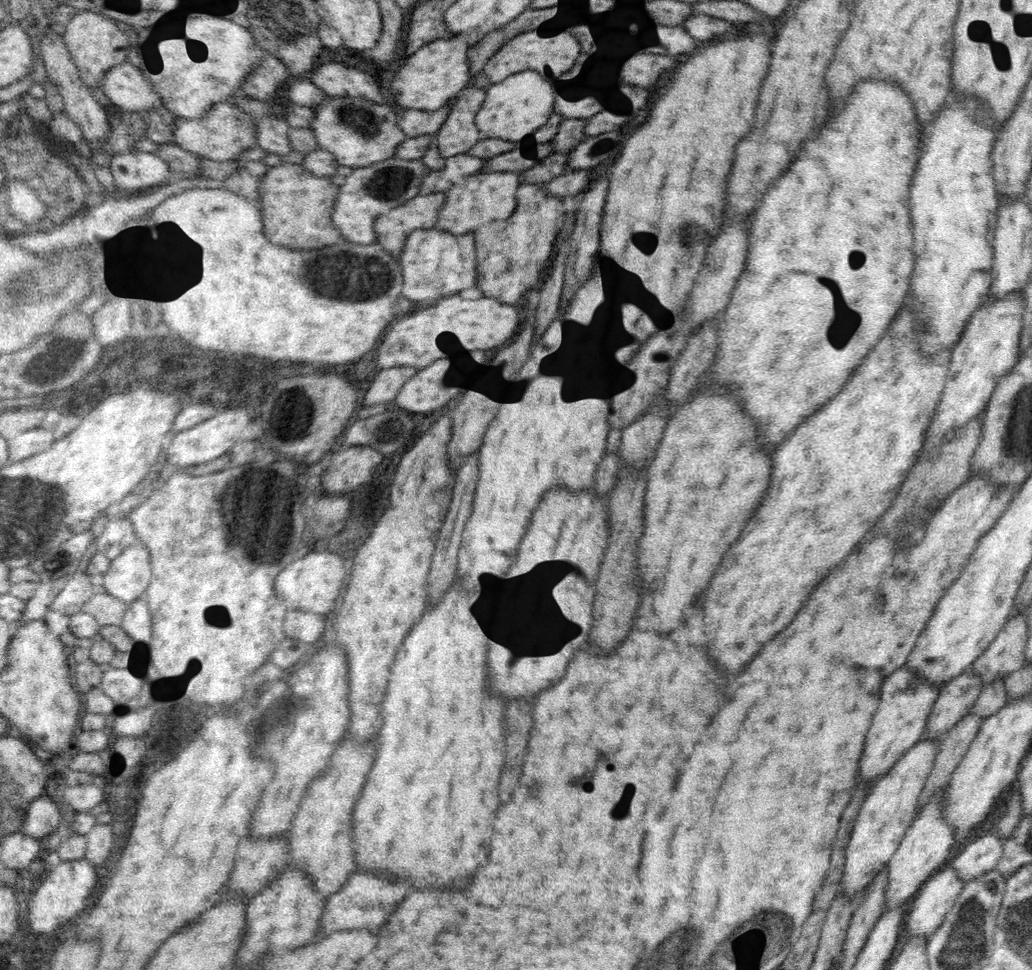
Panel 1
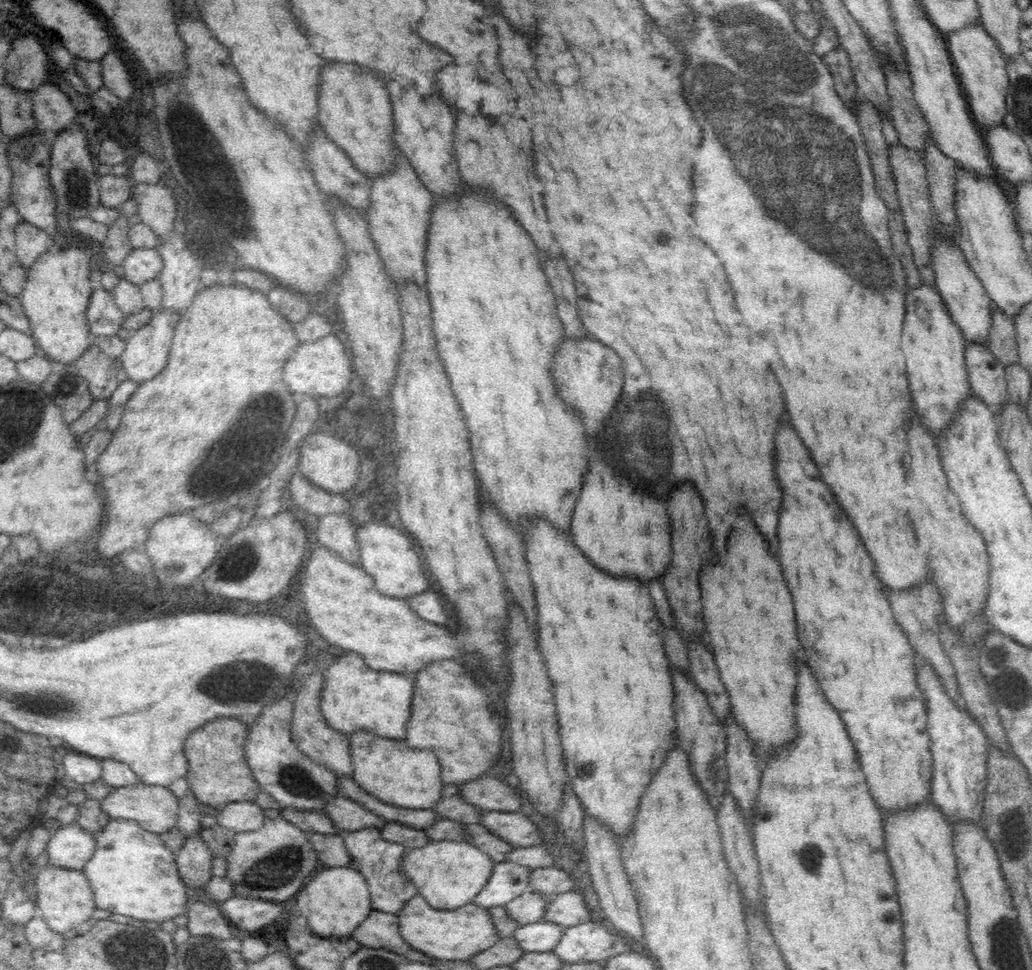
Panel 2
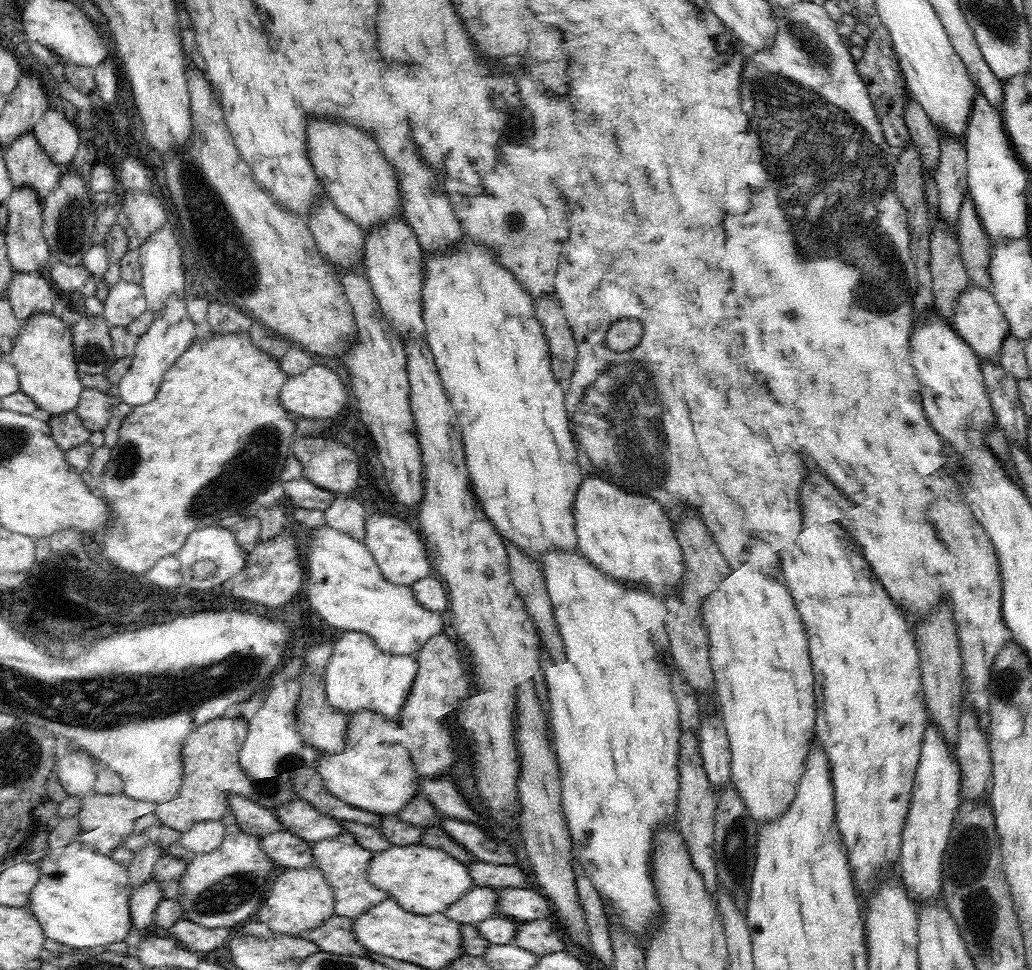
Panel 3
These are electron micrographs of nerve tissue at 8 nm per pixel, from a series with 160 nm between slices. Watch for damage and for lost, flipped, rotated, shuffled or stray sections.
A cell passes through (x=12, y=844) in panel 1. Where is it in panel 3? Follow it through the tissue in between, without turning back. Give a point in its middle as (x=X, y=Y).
(x=60, y=140)

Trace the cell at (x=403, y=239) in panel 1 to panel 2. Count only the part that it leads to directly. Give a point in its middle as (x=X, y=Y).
(x=321, y=744)

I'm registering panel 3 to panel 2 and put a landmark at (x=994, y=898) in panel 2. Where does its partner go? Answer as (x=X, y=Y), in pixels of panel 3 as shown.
(x=944, y=912)

